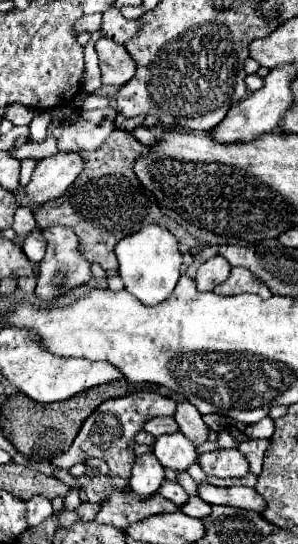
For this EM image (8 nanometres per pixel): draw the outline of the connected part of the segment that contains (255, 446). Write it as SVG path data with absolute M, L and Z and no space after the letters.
M247 440L247 442L241 442L239 444L239 452L247 458L249 462L249 472L259 476L261 474L261 468L263 468L263 456L265 456L265 450L269 446L269 440Z

